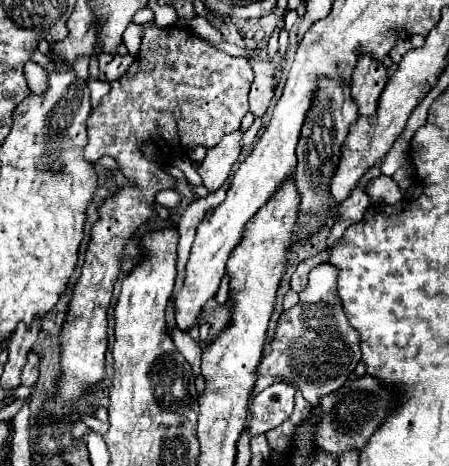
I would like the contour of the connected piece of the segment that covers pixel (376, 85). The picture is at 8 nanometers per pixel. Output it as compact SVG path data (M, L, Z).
M367 56L357 64L353 72L353 86L351 96L359 108L359 116L375 116L377 100L385 90L387 70L381 62L369 60Z

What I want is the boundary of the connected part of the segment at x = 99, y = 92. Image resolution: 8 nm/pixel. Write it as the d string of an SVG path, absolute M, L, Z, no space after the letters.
M97 58L91 60L89 72L91 72L91 78L87 80L87 86L89 86L89 90L91 90L91 106L97 106L99 100L109 92L109 84L97 80Z

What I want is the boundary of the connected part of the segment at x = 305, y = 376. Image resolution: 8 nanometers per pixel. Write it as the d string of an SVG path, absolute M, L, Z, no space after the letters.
M329 262L317 264L309 272L307 288L299 294L299 304L281 314L271 340L271 350L261 360L259 372L263 376L293 380L303 392L303 398L315 406L321 396L331 394L345 384L359 360L359 336L337 300L337 268Z

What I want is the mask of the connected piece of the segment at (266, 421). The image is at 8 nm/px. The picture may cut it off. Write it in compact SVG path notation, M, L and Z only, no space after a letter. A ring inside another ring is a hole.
M273 384L259 392L249 404L249 436L265 434L283 424L293 412L295 388L289 384Z

